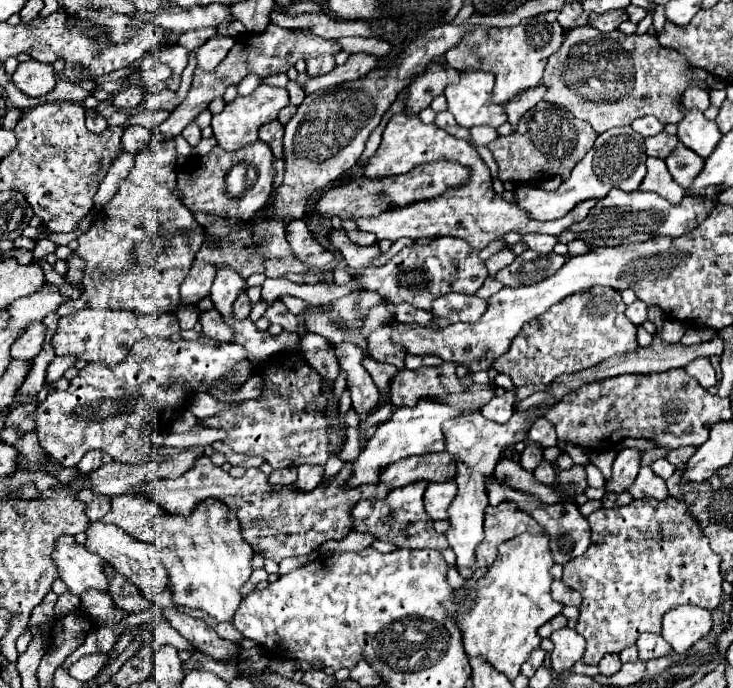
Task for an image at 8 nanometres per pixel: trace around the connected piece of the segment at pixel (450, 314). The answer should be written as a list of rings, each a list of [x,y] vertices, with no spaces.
[[[442,295],[442,299],[434,299],[430,313],[432,313],[432,323],[430,327],[444,329],[452,323],[460,321],[476,321],[482,317],[486,311],[486,301],[476,297],[476,295]]]

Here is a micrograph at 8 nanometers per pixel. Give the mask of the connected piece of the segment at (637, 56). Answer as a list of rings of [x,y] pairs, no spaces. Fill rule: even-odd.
[[[592,27],[572,29],[564,37],[560,51],[556,51],[548,59],[542,83],[548,85],[548,93],[546,93],[544,101],[564,105],[566,109],[570,109],[574,113],[574,117],[586,119],[598,135],[612,129],[612,127],[630,125],[634,119],[646,117],[646,115],[654,115],[664,125],[678,123],[678,119],[682,119],[682,113],[676,107],[676,99],[690,85],[702,87],[708,93],[712,91],[706,81],[702,81],[694,75],[694,65],[684,55],[680,55],[674,49],[666,49],[666,47],[658,45],[656,37],[652,37],[652,35],[626,35],[618,29],[610,31],[610,33],[602,33],[602,31],[594,31]]]

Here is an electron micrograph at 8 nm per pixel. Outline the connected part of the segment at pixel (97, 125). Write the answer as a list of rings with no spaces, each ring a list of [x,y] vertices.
[[[88,109],[88,115],[86,115],[86,127],[92,131],[92,133],[102,133],[108,129],[106,121],[102,117],[96,117],[92,109]]]

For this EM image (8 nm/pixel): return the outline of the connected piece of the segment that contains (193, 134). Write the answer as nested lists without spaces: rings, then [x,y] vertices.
[[[190,123],[190,125],[182,131],[182,137],[188,141],[190,147],[196,147],[196,145],[200,143],[200,139],[202,139],[202,135],[200,135],[200,127],[198,127],[196,123]]]

